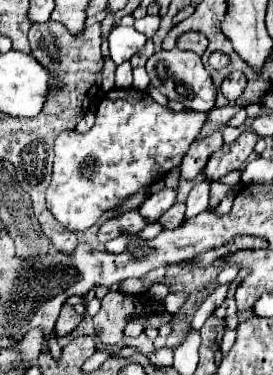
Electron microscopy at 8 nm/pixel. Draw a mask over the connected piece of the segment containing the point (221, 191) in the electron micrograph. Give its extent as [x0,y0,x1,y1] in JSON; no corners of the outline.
[209,181,233,209]

